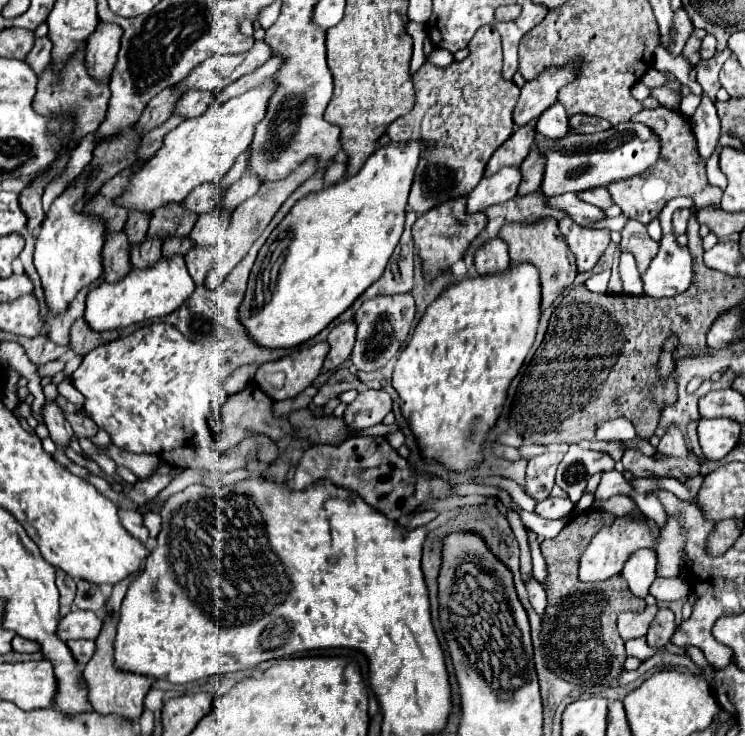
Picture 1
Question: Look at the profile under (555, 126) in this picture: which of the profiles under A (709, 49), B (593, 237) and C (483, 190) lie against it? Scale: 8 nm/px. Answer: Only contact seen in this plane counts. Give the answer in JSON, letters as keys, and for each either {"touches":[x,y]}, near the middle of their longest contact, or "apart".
{"A":"apart","B":"apart","C":"apart"}

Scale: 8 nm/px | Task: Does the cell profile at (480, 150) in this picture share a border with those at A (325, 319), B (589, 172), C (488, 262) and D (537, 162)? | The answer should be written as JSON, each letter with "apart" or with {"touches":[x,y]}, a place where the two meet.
{"A":{"touches":[416,164]},"B":"apart","C":"apart","D":"apart"}

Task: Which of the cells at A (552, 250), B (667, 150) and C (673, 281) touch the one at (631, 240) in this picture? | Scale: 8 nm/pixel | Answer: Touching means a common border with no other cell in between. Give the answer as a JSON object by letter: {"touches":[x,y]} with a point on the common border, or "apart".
{"A":"apart","B":{"touches":[638,221]},"C":{"touches":[652,260]}}

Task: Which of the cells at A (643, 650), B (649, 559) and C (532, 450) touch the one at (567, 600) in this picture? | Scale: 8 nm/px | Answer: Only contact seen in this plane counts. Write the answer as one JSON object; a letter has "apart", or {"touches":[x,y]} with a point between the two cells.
{"A":{"touches":[625,649]},"B":{"touches":[629,587]},"C":"apart"}

